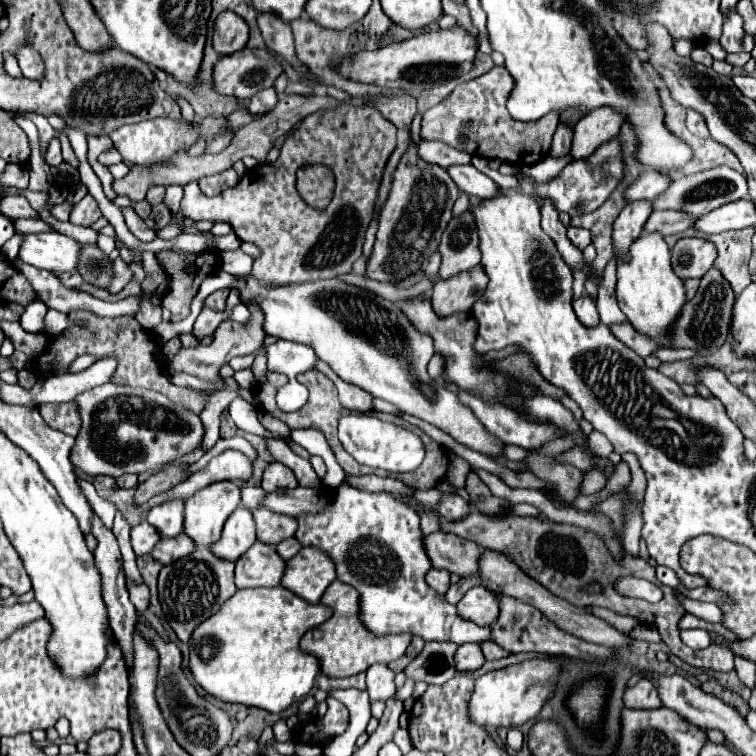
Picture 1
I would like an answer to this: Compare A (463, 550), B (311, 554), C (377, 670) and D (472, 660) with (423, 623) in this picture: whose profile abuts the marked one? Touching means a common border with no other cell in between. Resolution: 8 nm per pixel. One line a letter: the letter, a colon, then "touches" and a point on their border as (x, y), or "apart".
A: touches (425, 551)
B: touches (328, 555)
C: apart
D: touches (469, 642)

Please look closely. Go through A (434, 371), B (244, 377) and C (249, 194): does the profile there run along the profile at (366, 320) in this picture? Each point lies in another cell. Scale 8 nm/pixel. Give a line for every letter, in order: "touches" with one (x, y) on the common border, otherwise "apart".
A: touches (427, 370)
B: apart
C: touches (291, 283)

